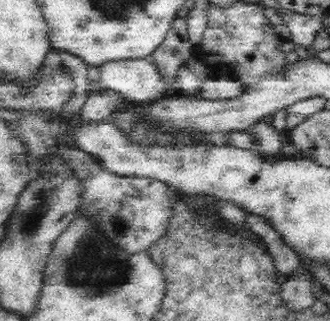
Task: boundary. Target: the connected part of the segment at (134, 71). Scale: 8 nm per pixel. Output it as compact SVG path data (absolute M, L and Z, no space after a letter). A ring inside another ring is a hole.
M149 59L105 60L97 65L99 83L130 102L150 102L161 95L160 81Z

